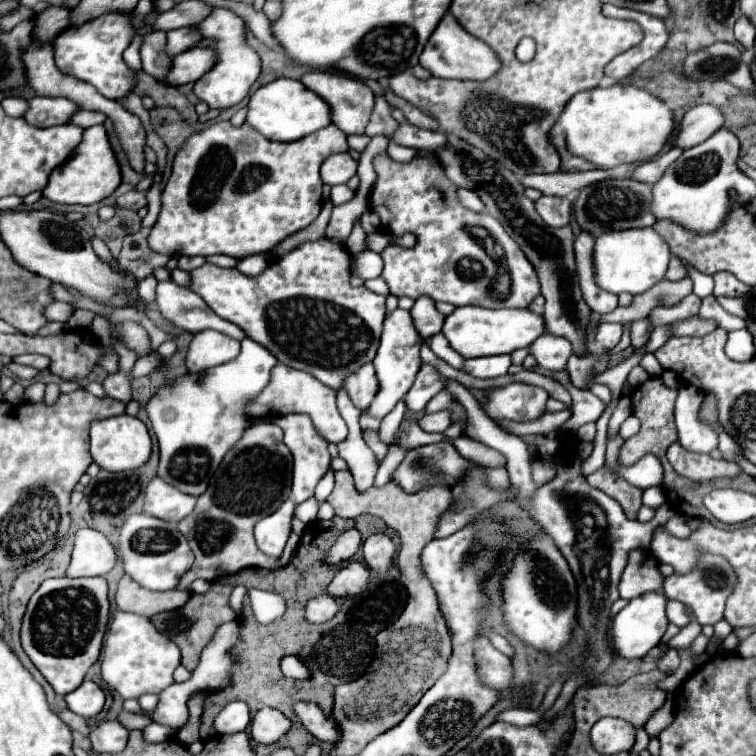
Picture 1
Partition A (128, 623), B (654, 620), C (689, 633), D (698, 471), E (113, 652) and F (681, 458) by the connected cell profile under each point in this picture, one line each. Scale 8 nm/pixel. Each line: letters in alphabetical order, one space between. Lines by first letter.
A E
B
C
D F

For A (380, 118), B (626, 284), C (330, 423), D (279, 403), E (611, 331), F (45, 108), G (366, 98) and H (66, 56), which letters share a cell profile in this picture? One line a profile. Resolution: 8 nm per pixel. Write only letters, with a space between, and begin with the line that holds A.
A
B
C D
E
F
G
H

